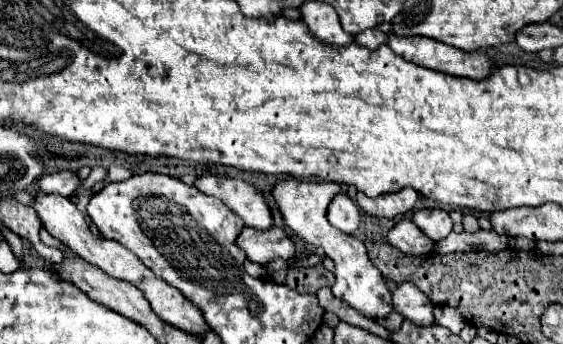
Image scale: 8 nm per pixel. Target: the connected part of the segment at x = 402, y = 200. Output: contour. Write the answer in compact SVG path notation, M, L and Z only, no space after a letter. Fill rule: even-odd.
M406 187L406 189L390 193L390 195L380 195L376 199L370 199L364 193L356 195L356 201L364 213L368 213L372 217L388 217L388 219L410 211L414 207L416 199L418 199L418 193L412 187Z

